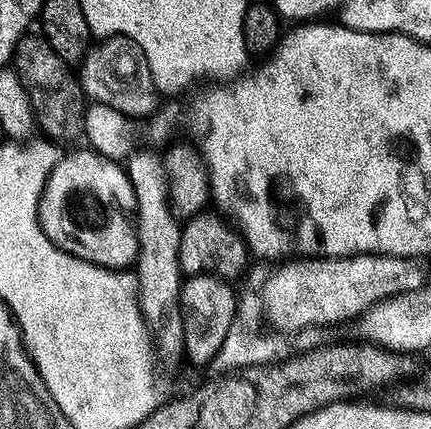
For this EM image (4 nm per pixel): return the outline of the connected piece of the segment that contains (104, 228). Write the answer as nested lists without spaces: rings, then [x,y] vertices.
[[[90,148],[84,150],[75,150],[72,154],[64,153],[60,157],[57,165],[49,172],[47,183],[43,189],[43,194],[39,198],[39,223],[45,232],[45,236],[49,236],[49,240],[53,240],[53,244],[57,248],[61,248],[65,252],[69,252],[73,256],[77,256],[86,262],[92,262],[98,266],[103,266],[107,270],[126,270],[136,261],[138,256],[138,232],[136,230],[136,219],[133,215],[136,213],[135,196],[133,184],[130,183],[130,176],[126,169],[116,159],[107,158],[103,154],[96,154]]]

